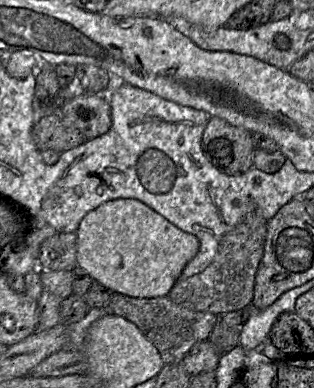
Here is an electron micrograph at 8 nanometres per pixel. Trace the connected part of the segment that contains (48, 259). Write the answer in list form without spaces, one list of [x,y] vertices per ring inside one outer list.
[[[58,232],[46,239],[39,253],[40,271],[72,270],[77,267],[77,233]]]

